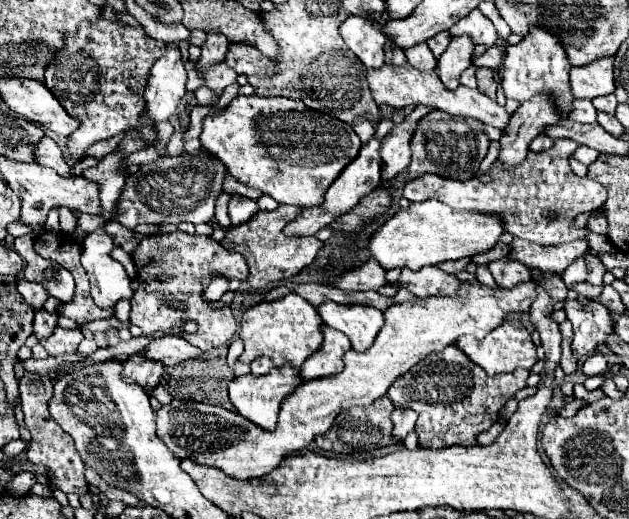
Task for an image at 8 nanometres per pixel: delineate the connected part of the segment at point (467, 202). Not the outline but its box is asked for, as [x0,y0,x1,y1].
[402,139,606,245]

